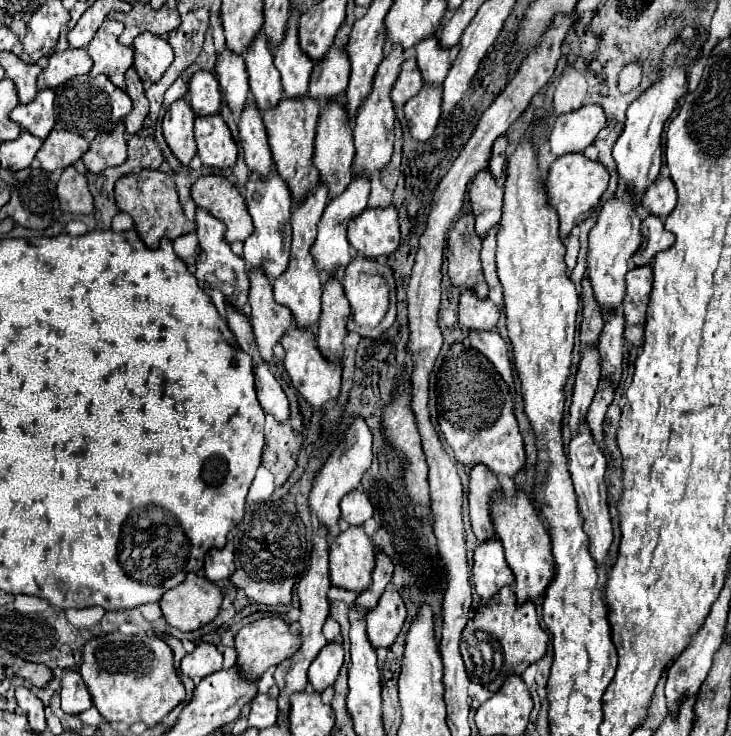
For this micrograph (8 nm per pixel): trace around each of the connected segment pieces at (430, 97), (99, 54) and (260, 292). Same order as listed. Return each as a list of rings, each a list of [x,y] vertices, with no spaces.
[[[422,85],[420,93],[408,99],[404,105],[404,113],[408,119],[408,127],[414,139],[426,141],[434,135],[434,129],[440,119],[440,103],[442,103],[442,87]]]
[[[104,21],[94,39],[88,45],[88,55],[94,61],[90,71],[92,77],[104,73],[116,87],[124,89],[124,73],[132,67],[132,49],[118,43],[118,35],[122,33],[122,23]]]
[[[248,271],[250,279],[250,323],[256,337],[256,347],[264,361],[272,361],[274,353],[272,347],[282,339],[284,331],[292,327],[292,313],[288,307],[278,305],[272,297],[272,285],[270,279],[264,275],[264,271]]]

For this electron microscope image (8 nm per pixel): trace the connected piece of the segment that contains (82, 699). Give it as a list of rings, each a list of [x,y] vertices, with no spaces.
[[[74,669],[64,671],[62,675],[62,711],[78,715],[92,707],[92,697],[88,687],[82,681],[82,675]]]

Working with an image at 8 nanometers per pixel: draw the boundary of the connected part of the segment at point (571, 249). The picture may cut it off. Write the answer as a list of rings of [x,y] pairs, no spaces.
[[[568,235],[568,237],[564,239],[564,247],[566,247],[566,257],[564,257],[564,261],[566,261],[566,269],[568,269],[568,273],[570,273],[570,271],[574,269],[574,265],[576,265],[576,257],[578,257],[578,249],[580,249],[578,237]]]

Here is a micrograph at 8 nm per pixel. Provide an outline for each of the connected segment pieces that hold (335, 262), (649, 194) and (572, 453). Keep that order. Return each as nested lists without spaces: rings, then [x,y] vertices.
[[[354,175],[352,181],[348,183],[346,191],[342,191],[340,195],[332,197],[324,209],[324,215],[320,219],[320,227],[318,227],[318,237],[314,241],[314,247],[312,247],[312,255],[316,259],[316,265],[320,269],[320,273],[324,277],[330,277],[334,275],[336,271],[340,273],[348,263],[350,263],[350,243],[348,243],[348,237],[346,237],[346,225],[350,219],[354,219],[356,215],[360,215],[366,205],[368,205],[368,195],[370,195],[370,181],[366,179],[366,175]]]
[[[658,175],[656,183],[652,183],[652,187],[648,187],[648,191],[644,191],[642,207],[648,213],[652,213],[664,221],[676,207],[676,187],[674,187],[672,179]]]
[[[584,419],[580,423],[580,431],[572,435],[572,441],[568,445],[568,467],[572,475],[572,483],[578,495],[580,511],[584,515],[584,531],[590,537],[590,553],[596,559],[600,567],[604,567],[608,549],[612,543],[612,523],[610,523],[610,513],[608,513],[608,503],[606,503],[606,483],[604,483],[604,473],[606,473],[606,457],[600,451],[600,445],[592,439],[592,431]]]

